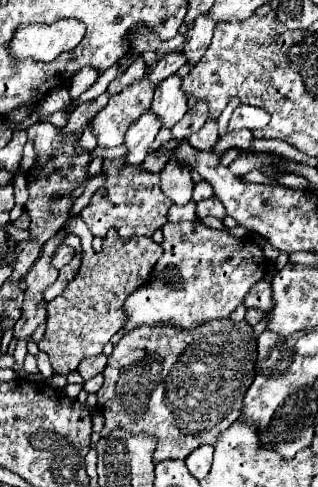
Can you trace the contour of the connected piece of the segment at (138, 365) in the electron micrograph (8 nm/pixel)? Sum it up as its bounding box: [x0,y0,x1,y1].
[98,319,256,461]

